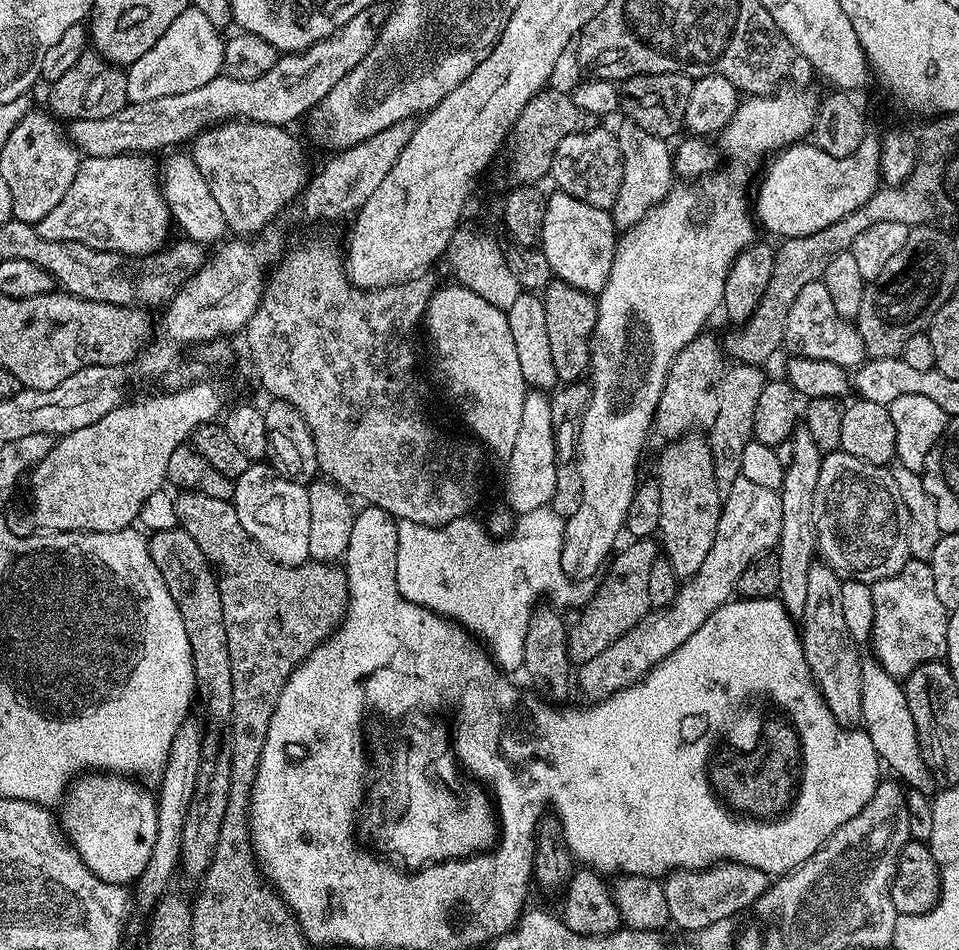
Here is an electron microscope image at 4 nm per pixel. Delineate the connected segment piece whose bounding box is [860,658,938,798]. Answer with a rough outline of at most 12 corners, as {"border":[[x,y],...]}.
{"border":[[861,659],[862,731],[905,789],[938,785],[903,683]]}

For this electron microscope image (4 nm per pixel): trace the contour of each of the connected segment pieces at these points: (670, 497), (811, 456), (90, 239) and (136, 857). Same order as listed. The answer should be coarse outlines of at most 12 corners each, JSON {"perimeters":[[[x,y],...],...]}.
{"perimeters":[[[707,439],[660,458],[658,540],[677,581],[714,546],[722,494]],[[797,427],[779,493],[782,582],[789,616],[806,610],[814,563],[814,490],[822,453]],[[136,154],[81,159],[36,233],[133,258],[170,209]],[[86,783],[62,831],[98,878],[139,881],[156,841],[153,793]]]}

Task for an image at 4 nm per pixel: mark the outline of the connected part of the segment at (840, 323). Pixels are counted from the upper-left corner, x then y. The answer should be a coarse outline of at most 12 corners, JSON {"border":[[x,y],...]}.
{"border":[[823,280],[802,286],[783,347],[845,370],[866,360],[860,332]]}

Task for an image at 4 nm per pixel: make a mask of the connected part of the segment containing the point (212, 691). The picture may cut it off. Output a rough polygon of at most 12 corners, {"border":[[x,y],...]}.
{"border":[[177,526],[147,542],[186,626],[199,703],[232,718],[216,577]]}

